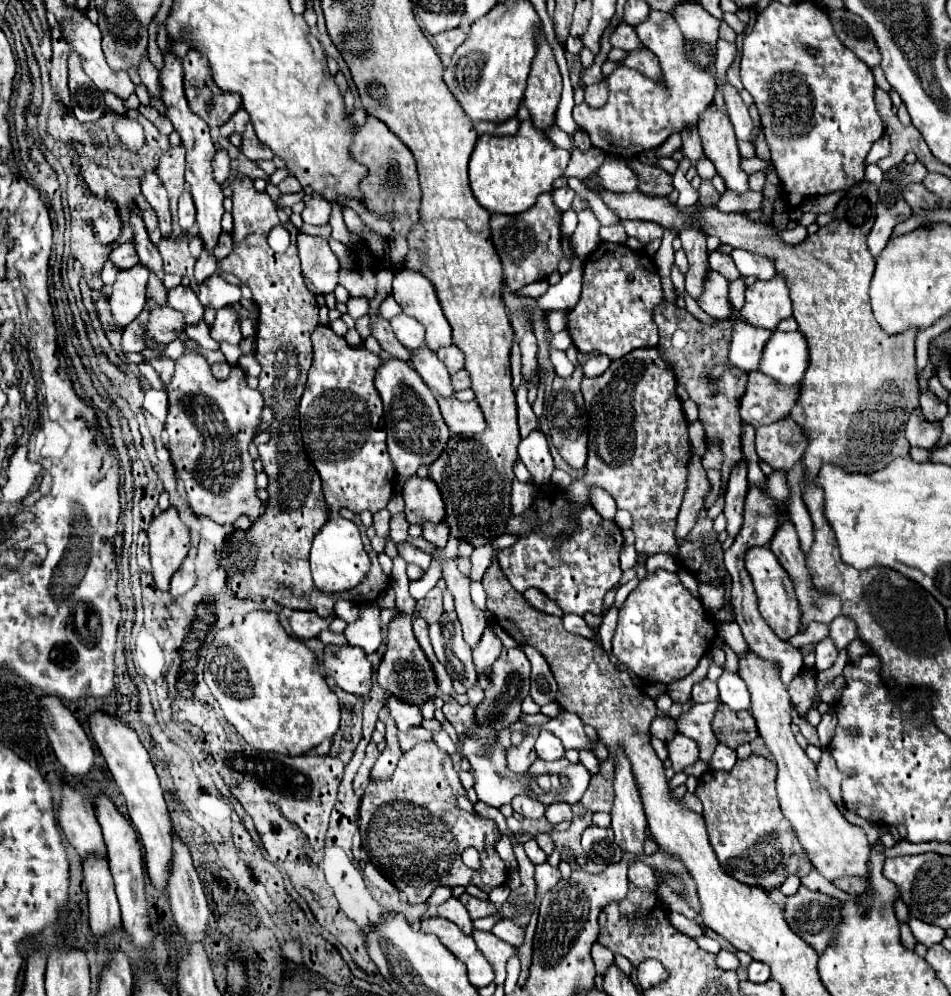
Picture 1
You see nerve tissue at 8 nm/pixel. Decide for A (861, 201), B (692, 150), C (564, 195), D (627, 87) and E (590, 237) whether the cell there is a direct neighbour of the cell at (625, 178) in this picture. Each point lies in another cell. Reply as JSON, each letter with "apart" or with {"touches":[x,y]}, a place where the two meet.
{"A":{"touches":[611,191]},"B":"apart","C":"apart","D":{"touches":[615,155]},"E":"apart"}

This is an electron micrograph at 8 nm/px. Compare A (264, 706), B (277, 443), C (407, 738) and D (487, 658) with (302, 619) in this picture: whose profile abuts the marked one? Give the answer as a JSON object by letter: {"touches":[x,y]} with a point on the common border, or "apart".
{"A":{"touches":[297,637]},"B":{"touches":[315,612]},"C":"apart","D":"apart"}

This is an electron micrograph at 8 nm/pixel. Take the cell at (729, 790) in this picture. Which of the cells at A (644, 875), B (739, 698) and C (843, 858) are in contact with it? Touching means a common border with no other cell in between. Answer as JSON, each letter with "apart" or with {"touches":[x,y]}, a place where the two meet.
{"A":"apart","B":"apart","C":{"touches":[788,818]}}

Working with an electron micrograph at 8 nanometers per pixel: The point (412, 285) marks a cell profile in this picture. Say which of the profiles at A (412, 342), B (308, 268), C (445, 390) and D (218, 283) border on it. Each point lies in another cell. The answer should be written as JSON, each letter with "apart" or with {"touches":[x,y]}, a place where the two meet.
{"A":{"touches":[419,322]},"B":"apart","C":{"touches":[430,348]},"D":"apart"}

